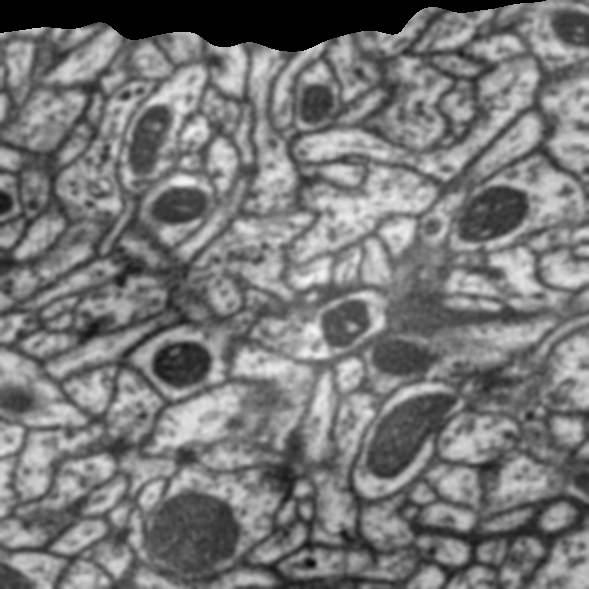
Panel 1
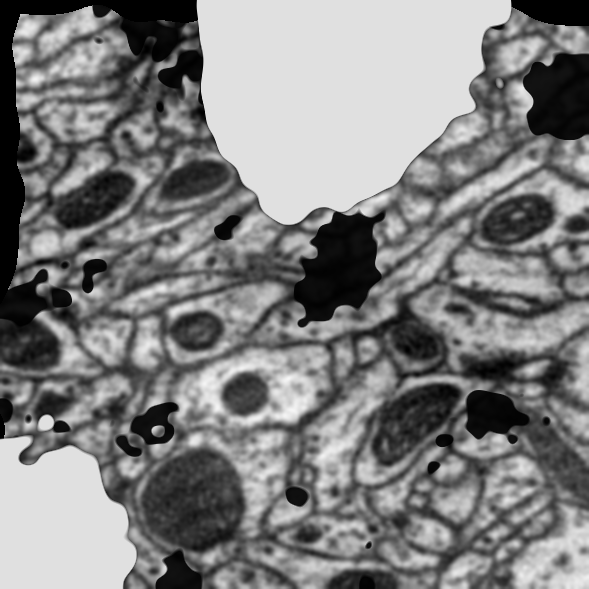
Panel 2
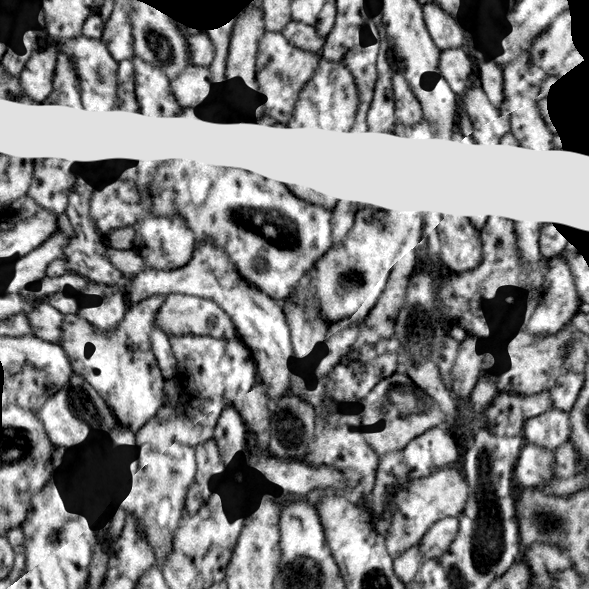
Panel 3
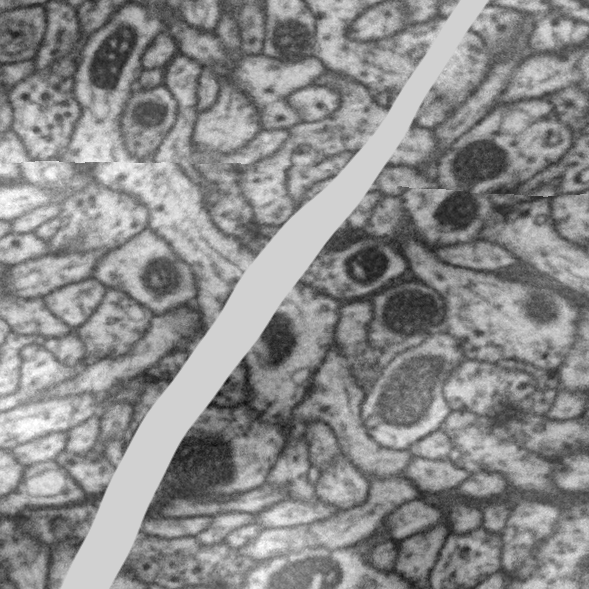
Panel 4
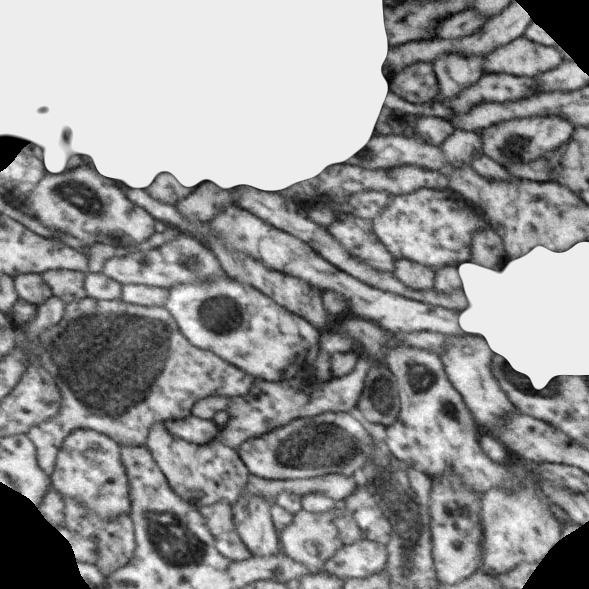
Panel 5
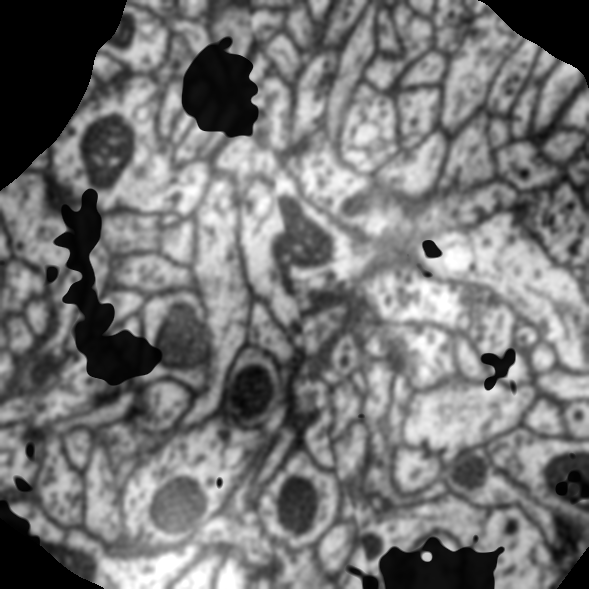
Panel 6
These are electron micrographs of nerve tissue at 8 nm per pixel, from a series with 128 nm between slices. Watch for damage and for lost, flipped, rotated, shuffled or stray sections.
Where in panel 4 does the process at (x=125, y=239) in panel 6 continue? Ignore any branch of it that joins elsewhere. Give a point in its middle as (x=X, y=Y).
(x=344, y=487)

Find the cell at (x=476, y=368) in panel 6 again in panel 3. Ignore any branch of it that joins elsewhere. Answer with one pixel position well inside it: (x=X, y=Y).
(x=211, y=274)

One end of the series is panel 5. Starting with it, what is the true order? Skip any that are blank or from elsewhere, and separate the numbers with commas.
5, 2, 1, 4, 6, 3

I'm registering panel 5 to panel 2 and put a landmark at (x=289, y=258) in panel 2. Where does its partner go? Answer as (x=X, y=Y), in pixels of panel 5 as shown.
(x=348, y=249)

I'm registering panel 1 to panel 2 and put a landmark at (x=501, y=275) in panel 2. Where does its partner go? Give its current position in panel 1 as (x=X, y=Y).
(x=476, y=277)

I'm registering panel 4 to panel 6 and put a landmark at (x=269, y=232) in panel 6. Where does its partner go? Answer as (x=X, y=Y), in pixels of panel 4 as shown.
(x=267, y=399)

